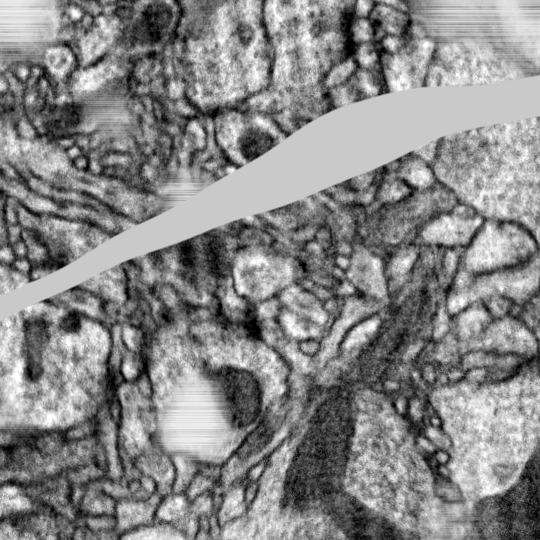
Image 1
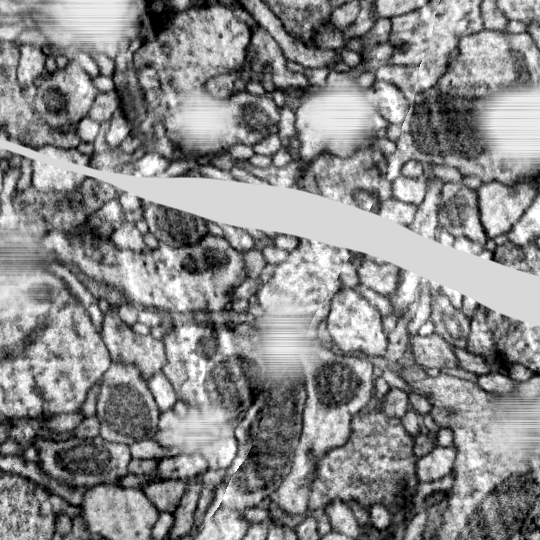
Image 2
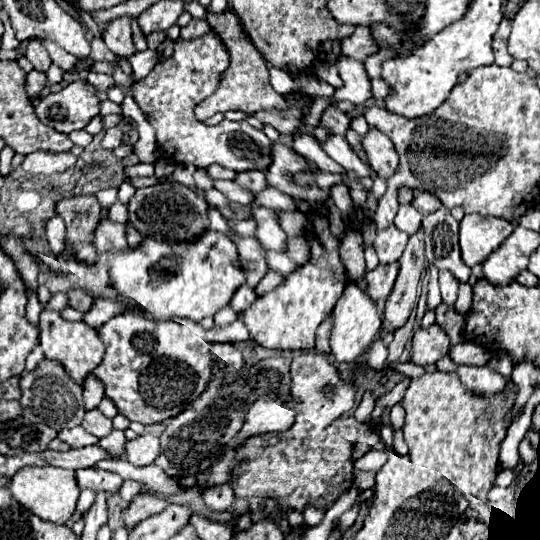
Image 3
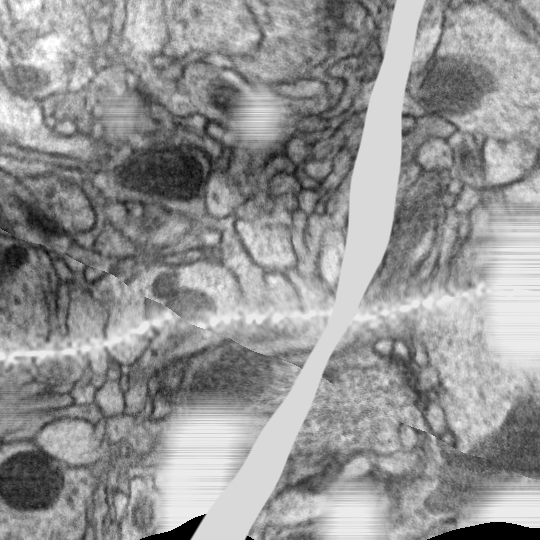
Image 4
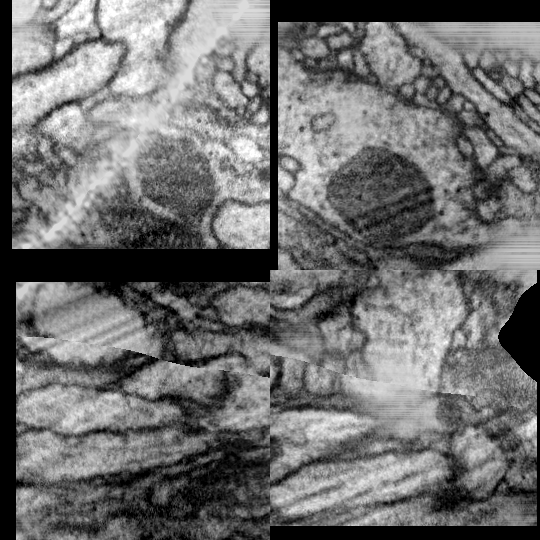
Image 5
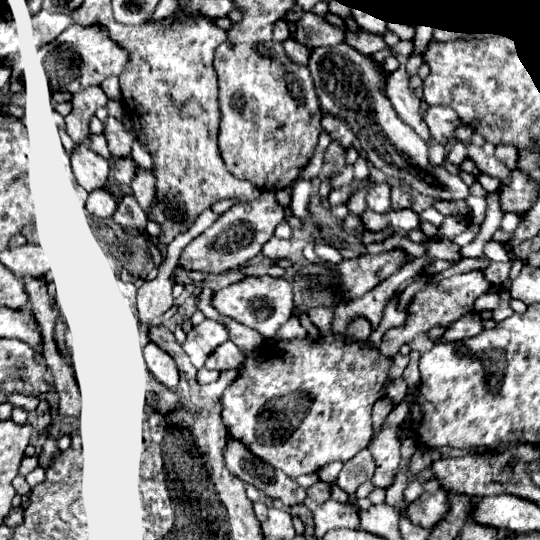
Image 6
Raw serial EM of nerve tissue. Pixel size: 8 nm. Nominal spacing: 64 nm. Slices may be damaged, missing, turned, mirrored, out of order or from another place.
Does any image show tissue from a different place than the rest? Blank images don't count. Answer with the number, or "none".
5

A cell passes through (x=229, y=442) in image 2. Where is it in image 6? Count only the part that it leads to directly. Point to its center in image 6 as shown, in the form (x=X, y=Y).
(x=280, y=526)

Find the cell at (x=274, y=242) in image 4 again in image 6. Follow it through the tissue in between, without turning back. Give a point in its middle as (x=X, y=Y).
(x=229, y=356)

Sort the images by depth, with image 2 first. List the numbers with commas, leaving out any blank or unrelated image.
2, 3, 4, 1, 6

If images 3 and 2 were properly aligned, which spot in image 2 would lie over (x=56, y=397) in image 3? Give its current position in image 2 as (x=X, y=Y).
(x=127, y=414)

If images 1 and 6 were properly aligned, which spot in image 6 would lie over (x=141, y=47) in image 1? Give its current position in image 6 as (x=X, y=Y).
(x=354, y=100)

